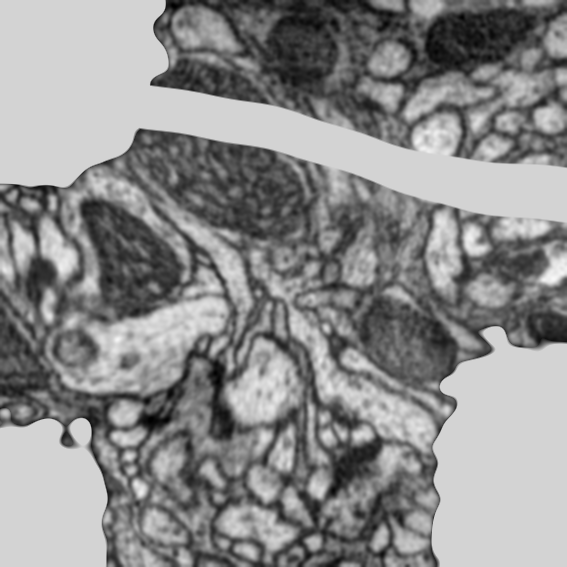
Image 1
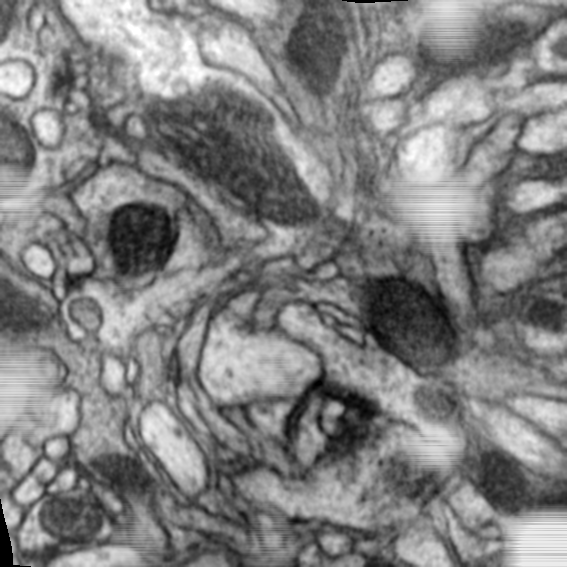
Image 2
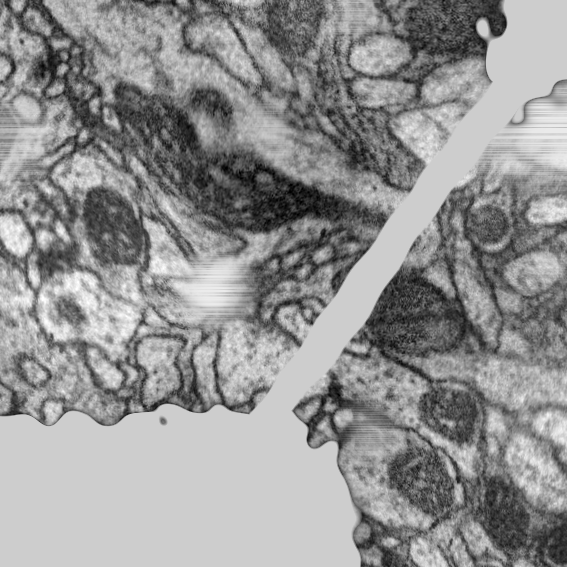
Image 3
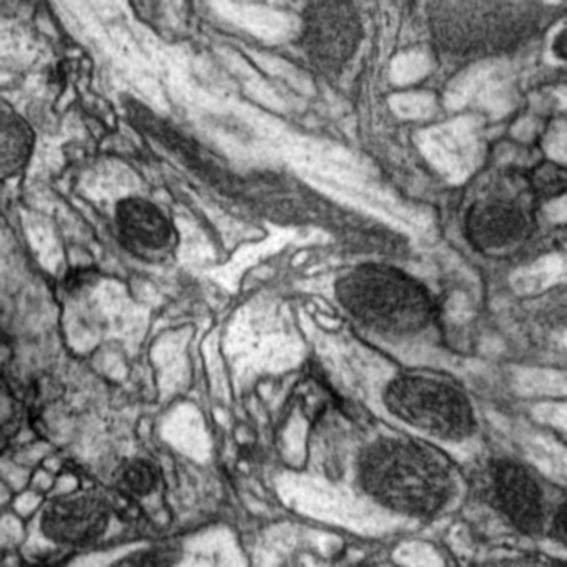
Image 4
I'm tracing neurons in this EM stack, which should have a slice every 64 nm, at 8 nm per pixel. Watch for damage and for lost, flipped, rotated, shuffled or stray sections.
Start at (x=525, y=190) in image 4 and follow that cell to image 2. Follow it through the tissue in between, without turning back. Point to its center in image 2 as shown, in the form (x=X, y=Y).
(x=477, y=210)

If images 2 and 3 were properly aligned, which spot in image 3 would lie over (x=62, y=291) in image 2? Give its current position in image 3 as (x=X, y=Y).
(x=38, y=278)

